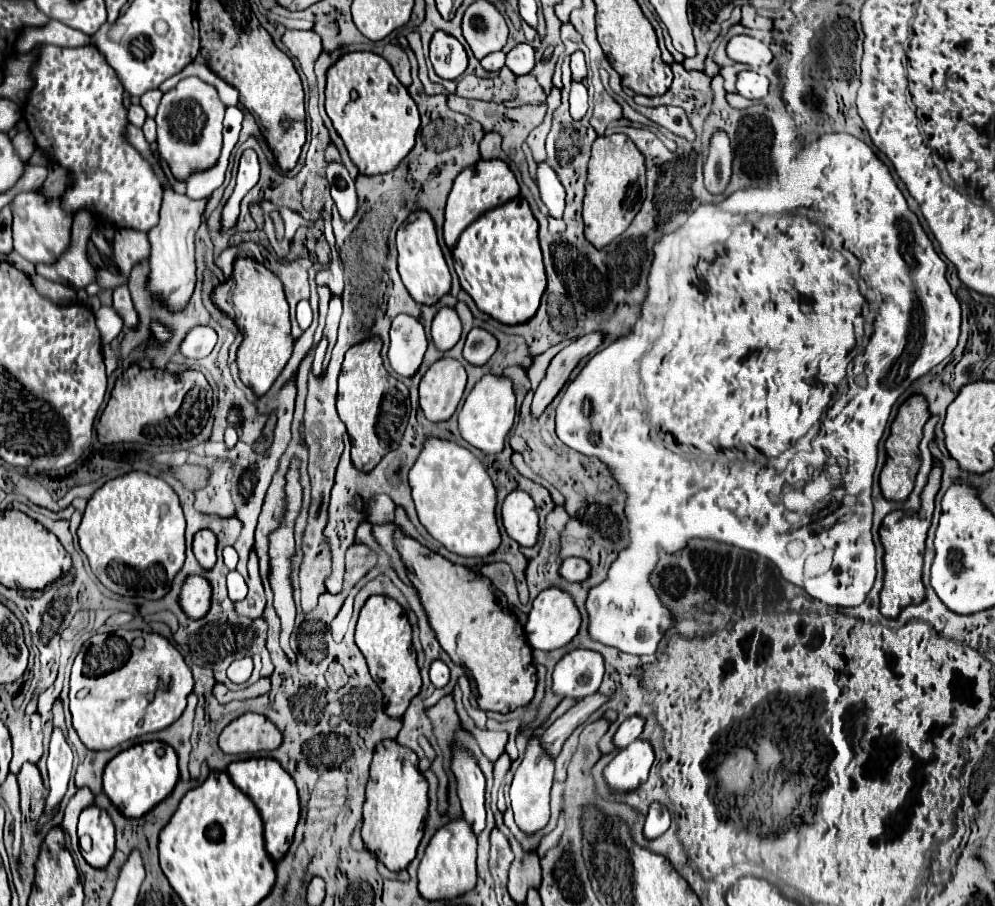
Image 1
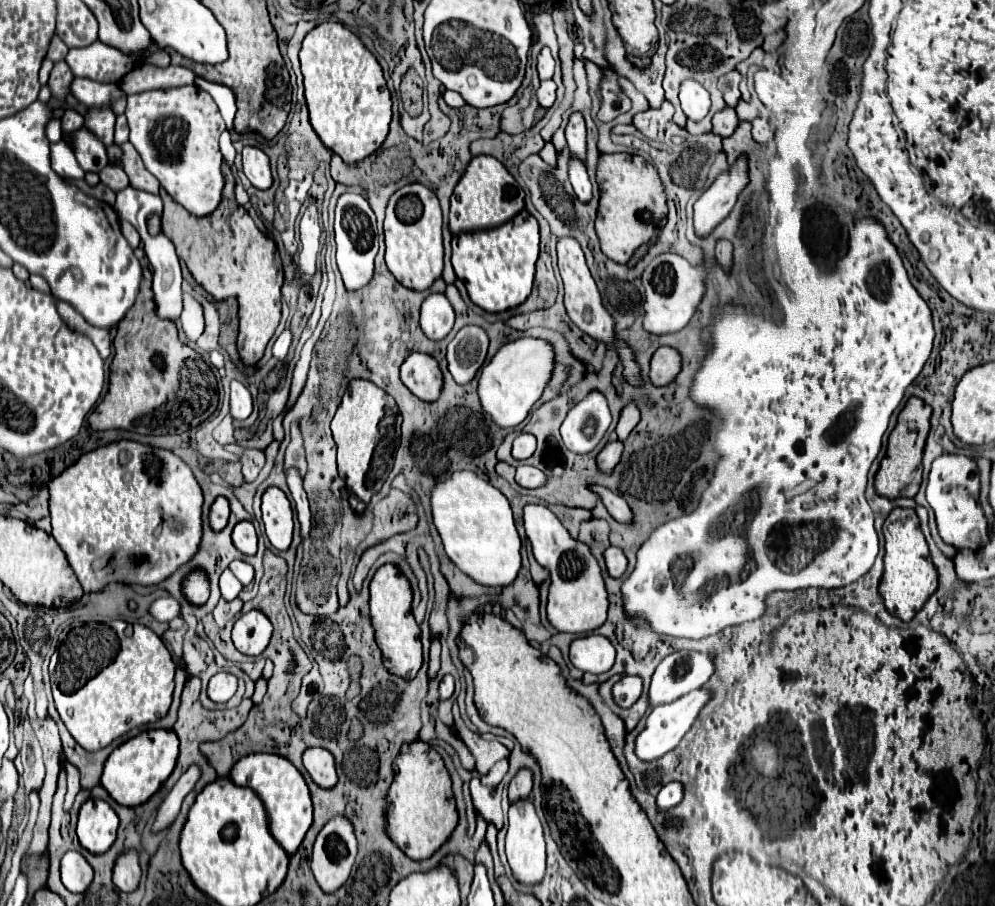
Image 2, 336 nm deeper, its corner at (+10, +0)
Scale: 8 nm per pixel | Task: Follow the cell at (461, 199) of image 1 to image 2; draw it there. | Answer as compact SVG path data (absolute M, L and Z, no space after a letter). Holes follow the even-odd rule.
M478 155L470 161L466 173L458 181L450 197L448 227L454 235L462 231L482 231L488 227L502 225L522 209L524 209L524 191L518 189L516 179L508 173L508 169L494 157Z

